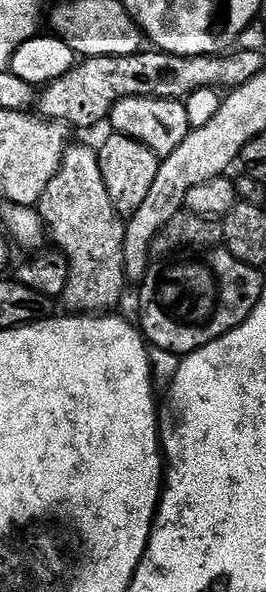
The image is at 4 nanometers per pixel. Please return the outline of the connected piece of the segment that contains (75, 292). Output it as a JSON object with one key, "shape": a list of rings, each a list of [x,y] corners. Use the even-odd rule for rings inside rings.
{"shape":[[[71,146],[66,152],[62,168],[47,187],[45,195],[40,200],[40,214],[48,228],[49,234],[62,243],[65,258],[68,260],[70,280],[62,292],[61,302],[67,303],[74,313],[110,313],[122,299],[126,291],[128,276],[126,273],[126,223],[119,211],[114,208],[114,202],[106,185],[102,170],[98,164],[95,148]]]}

